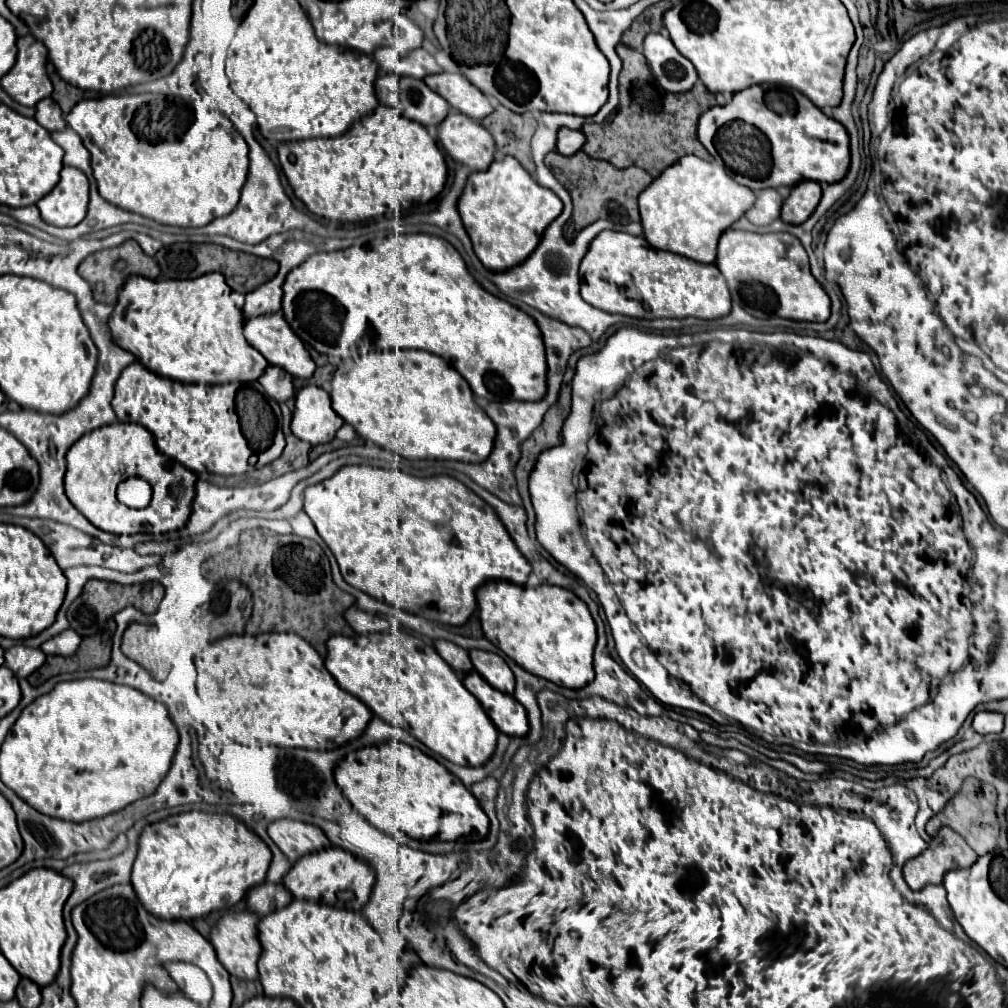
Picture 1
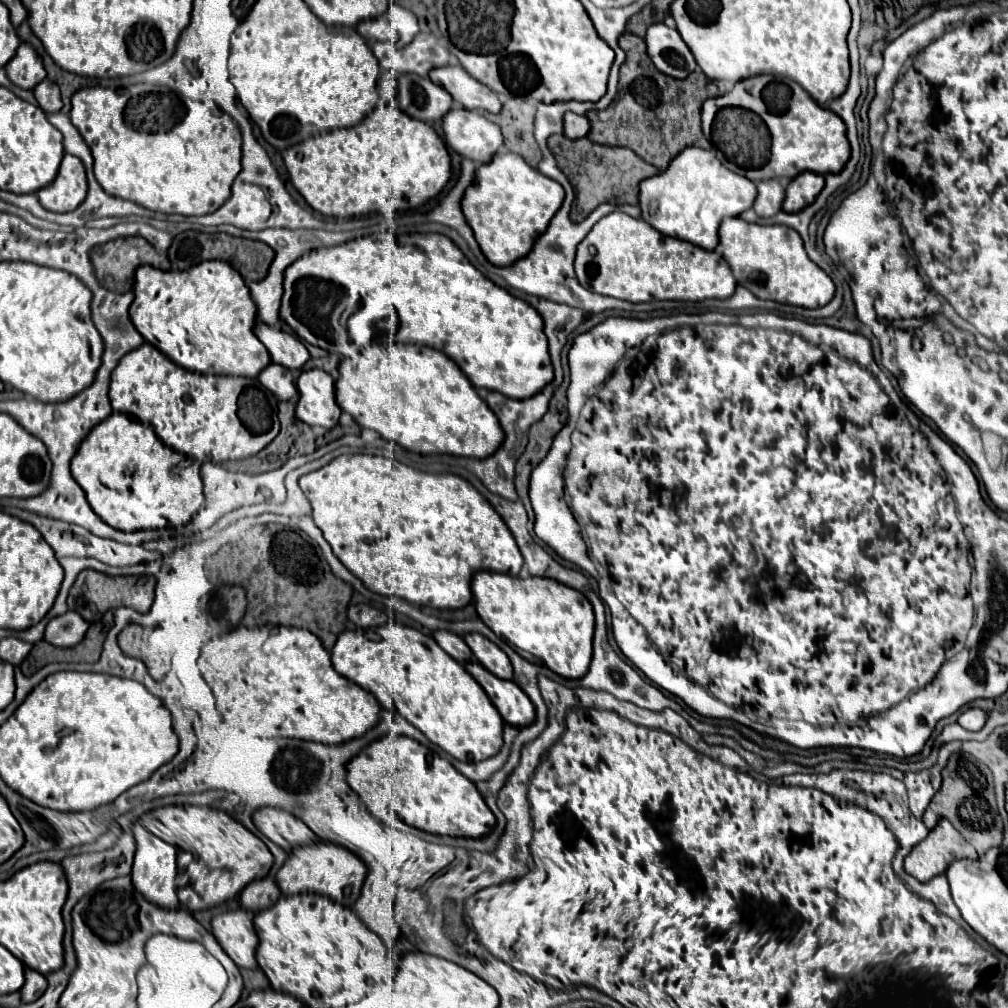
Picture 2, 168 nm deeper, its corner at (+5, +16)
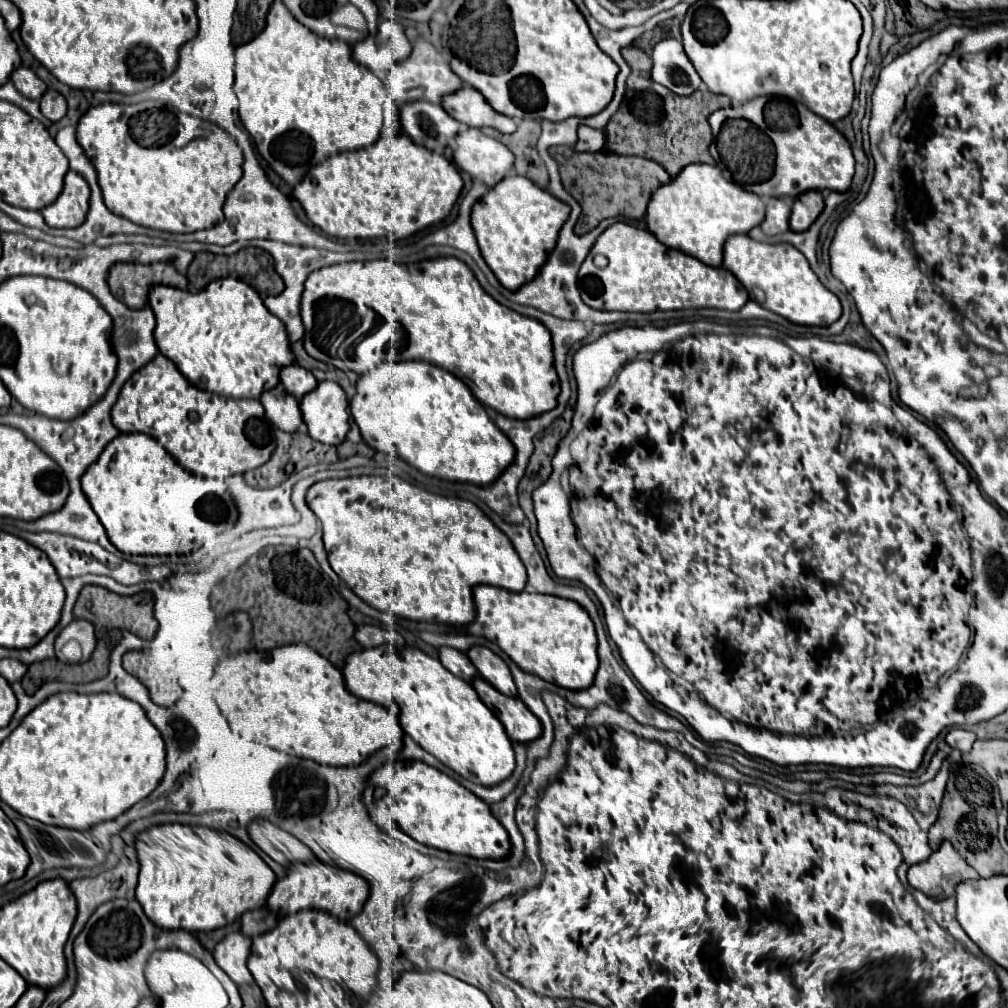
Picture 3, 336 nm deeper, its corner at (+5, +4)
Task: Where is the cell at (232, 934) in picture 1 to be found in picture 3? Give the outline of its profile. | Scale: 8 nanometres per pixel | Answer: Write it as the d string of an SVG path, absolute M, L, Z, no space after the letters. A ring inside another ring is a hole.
M230 932L214 948L214 960L238 986L254 982L246 966L250 956L250 946L252 940L248 936L242 936L242 932Z

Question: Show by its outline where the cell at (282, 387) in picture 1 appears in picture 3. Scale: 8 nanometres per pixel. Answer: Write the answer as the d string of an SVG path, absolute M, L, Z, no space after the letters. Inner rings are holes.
M282 384L272 388L270 392L264 392L260 398L266 418L280 430L284 432L296 432L298 426L302 424L302 414L298 408L298 400L290 396Z

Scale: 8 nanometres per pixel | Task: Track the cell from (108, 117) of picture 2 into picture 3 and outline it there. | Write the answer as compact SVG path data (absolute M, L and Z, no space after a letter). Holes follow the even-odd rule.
M160 102L138 104L98 104L92 106L76 126L76 140L98 172L104 204L118 216L166 232L206 230L224 220L222 206L226 194L242 178L242 150L220 126L202 118L168 108Z

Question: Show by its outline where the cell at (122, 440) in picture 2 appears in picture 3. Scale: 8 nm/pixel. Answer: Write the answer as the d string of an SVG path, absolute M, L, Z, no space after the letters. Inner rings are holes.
M140 432L118 434L98 460L88 466L80 482L82 492L106 528L110 542L124 554L188 554L198 548L204 538L222 534L238 518L224 482L186 472L152 436Z

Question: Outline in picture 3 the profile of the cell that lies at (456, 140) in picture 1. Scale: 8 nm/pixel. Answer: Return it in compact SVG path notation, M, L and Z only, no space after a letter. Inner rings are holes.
M468 128L456 136L454 162L472 178L482 180L486 186L494 186L510 172L514 154L482 130Z

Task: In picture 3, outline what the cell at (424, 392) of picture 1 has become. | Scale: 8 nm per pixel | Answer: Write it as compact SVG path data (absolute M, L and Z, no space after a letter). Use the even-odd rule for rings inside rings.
M380 362L374 372L370 370L358 378L356 394L350 400L350 412L368 446L400 456L410 466L430 476L486 486L496 480L514 460L514 444L510 444L508 436L502 434L500 428L488 418L484 406L472 396L466 384L434 364Z

